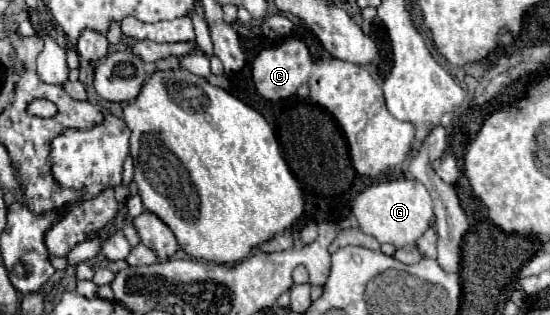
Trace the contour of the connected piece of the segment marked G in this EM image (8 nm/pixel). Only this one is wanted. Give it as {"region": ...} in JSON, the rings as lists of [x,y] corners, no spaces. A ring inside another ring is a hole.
{"region":[[[390,180],[362,190],[352,202],[352,214],[364,234],[374,236],[378,242],[390,242],[404,248],[408,244],[416,244],[416,240],[426,232],[434,218],[434,206],[428,190],[418,180]]]}

